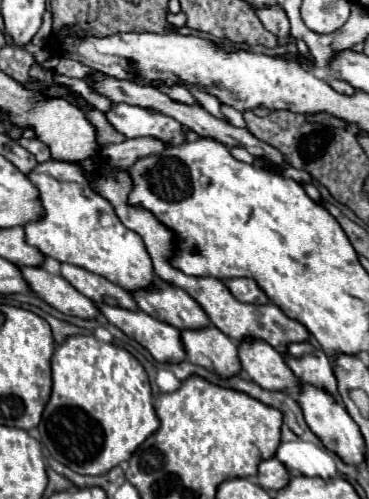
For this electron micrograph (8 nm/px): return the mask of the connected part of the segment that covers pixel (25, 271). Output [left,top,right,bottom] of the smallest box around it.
[18,265,98,319]

